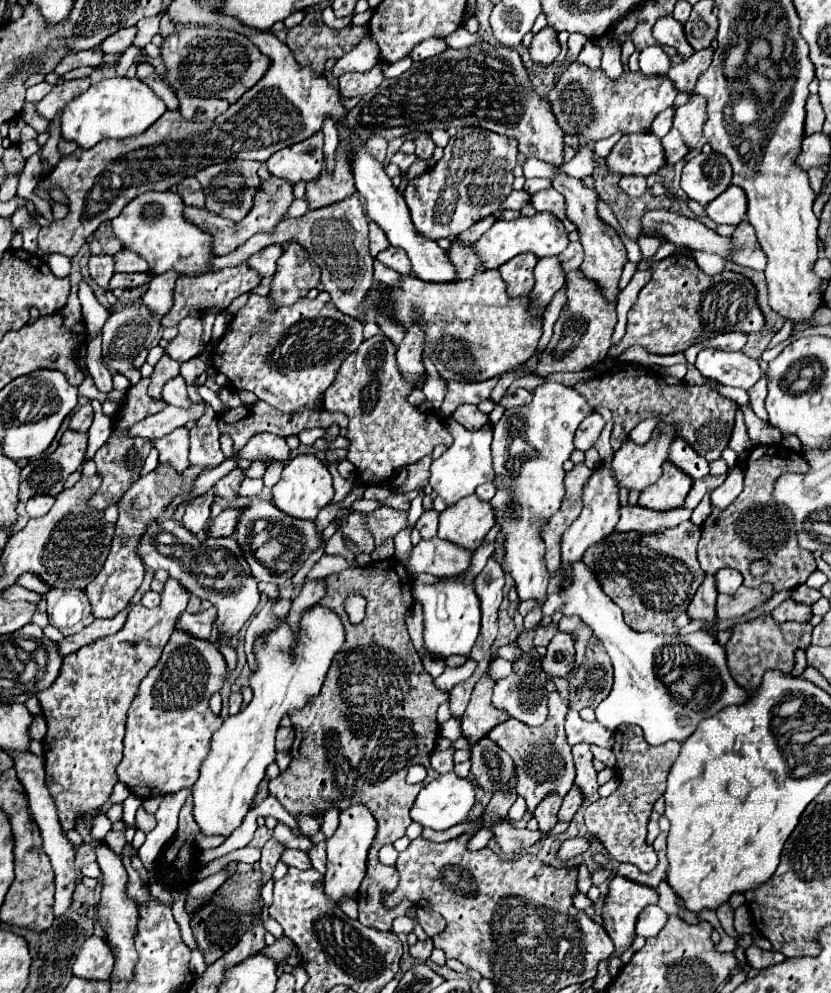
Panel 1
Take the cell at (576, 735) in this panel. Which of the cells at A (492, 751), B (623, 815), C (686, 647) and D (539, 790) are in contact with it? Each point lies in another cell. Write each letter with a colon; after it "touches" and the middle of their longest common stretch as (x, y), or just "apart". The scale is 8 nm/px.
A: apart
B: touches (613, 740)
C: touches (604, 726)
D: touches (565, 729)

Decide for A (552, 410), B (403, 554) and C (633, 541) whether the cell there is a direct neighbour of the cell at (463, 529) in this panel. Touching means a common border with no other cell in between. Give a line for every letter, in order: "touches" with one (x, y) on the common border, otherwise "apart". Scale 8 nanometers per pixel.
A: touches (492, 511)
B: apart
C: apart

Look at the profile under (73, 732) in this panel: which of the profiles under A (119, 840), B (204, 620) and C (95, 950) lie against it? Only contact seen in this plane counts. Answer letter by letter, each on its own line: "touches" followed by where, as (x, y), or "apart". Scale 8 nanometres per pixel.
A: apart
B: touches (178, 619)
C: apart

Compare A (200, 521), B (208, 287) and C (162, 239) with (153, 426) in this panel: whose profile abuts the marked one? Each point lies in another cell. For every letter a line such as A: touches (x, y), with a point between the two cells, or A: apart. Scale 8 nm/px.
A: apart
B: apart
C: apart

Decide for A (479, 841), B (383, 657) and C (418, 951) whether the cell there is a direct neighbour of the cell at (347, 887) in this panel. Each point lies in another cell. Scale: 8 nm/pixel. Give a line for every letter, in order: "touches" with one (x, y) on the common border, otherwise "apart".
A: apart
B: touches (372, 842)
C: apart

